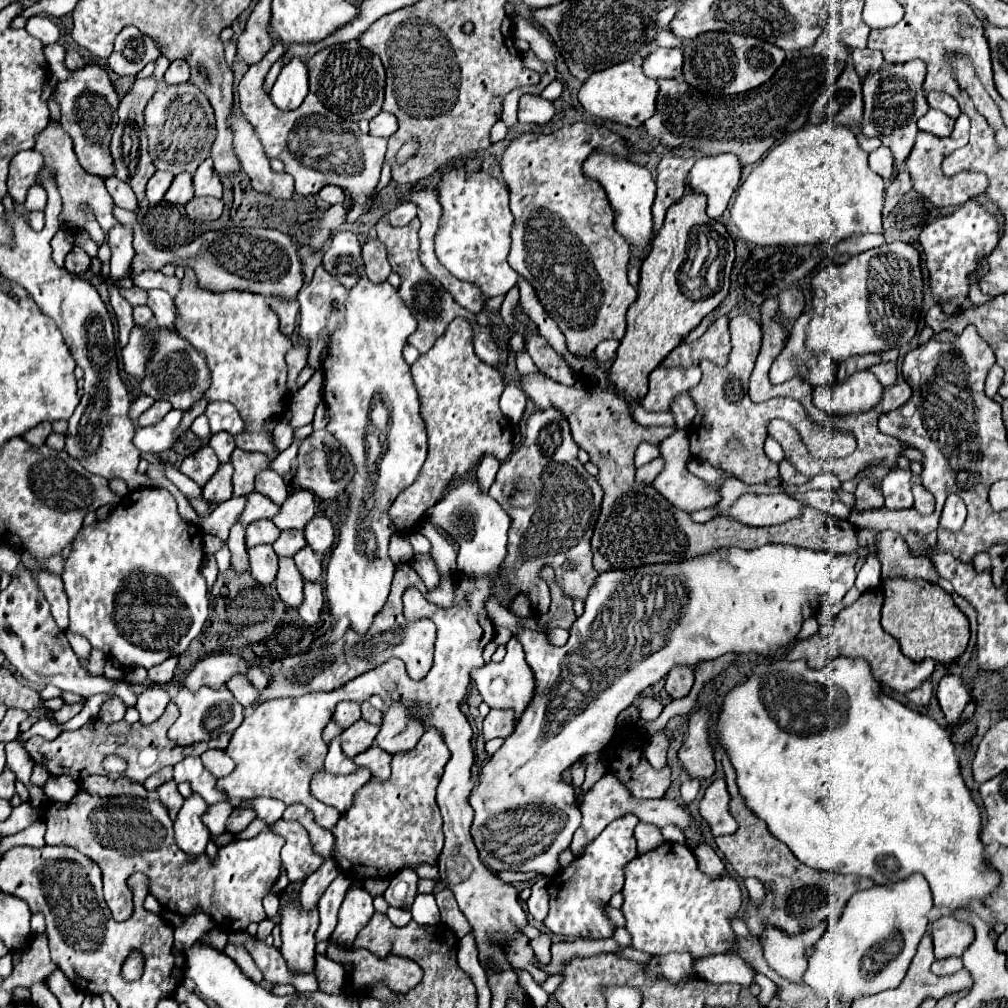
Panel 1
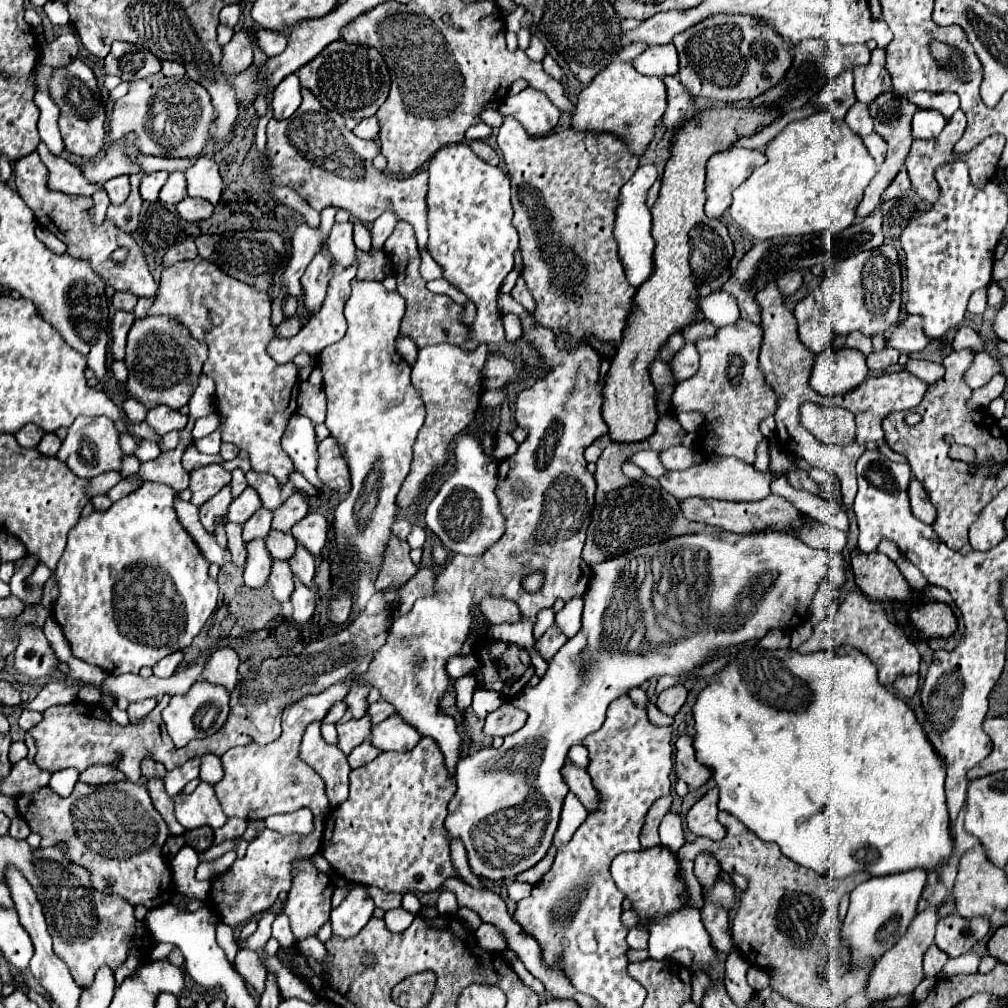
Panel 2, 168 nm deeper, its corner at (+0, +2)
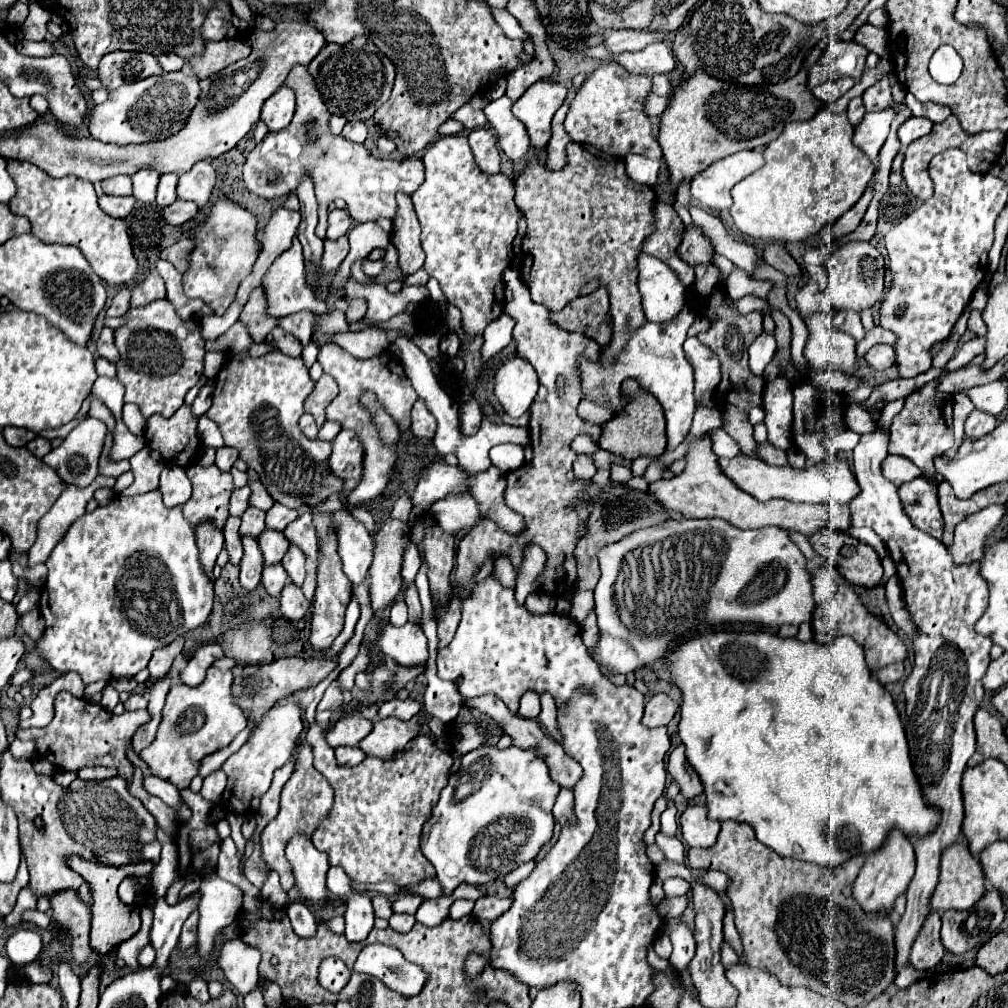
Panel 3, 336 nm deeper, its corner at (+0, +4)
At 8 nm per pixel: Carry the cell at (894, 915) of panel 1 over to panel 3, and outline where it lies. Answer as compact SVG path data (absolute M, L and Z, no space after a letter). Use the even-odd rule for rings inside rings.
M893 829L889 833L889 837L885 839L885 843L881 845L881 849L873 851L865 859L865 865L861 867L861 871L853 883L853 897L867 913L889 911L893 907L893 901L897 899L897 895L907 891L907 885L913 879L913 873L915 873L913 845L909 843L909 839L901 831Z

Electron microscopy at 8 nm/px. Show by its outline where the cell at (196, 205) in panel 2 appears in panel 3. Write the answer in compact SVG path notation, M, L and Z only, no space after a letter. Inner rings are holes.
M177 199L173 205L165 207L163 209L163 219L167 221L167 225L183 225L185 221L193 219L197 215L197 205L195 203L189 203L189 201L181 201Z

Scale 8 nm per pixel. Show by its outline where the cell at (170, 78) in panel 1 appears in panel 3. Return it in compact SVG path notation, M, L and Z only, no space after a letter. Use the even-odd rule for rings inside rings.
M171 53L171 55L159 55L157 61L163 67L163 71L179 71L185 65L185 61L179 55L175 55L175 53Z

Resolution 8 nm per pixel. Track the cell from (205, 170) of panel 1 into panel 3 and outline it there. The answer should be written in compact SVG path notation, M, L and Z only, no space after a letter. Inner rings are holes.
M209 159L195 163L187 173L179 177L177 197L183 201L193 201L197 207L203 207L209 201L209 195L215 187L215 169Z

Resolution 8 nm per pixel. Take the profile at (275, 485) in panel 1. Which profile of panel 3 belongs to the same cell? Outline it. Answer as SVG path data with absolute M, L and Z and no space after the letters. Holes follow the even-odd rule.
M249 469L247 471L247 475L249 475L249 487L251 487L251 497L249 497L249 503L253 505L253 507L257 507L257 509L263 509L263 511L267 511L275 501L269 497L269 493L265 491L265 487L261 485L261 481L259 481L259 477L257 477L257 473L253 471L253 469Z

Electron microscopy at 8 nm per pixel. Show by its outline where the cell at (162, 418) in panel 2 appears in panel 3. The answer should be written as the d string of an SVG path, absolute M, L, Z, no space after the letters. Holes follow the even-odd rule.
M183 405L169 419L161 415L149 417L145 439L147 445L153 447L153 451L161 451L165 463L177 467L189 467L189 463L195 455L199 455L201 449L197 435L197 417L191 413L189 405Z

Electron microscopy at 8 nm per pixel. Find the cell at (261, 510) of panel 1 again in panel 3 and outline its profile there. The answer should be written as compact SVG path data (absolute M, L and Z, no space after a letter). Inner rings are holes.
M241 487L241 489L235 489L229 497L229 515L233 517L241 517L243 511L249 507L249 493L251 489L249 487Z

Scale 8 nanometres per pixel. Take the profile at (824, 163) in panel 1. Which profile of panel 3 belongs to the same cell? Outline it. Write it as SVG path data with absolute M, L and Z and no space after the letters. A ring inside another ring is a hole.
M829 107L819 109L819 113L809 121L791 121L785 125L783 133L771 141L763 153L765 165L739 181L731 189L733 205L729 209L735 227L757 239L779 239L779 241L801 241L819 233L825 225L837 221L845 211L849 211L867 185L873 179L875 165L871 159L851 143L853 125L845 113L833 113Z

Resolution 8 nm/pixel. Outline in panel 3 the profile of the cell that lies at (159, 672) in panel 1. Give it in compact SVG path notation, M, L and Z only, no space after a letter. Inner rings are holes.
M183 637L175 639L173 643L169 643L169 647L161 647L161 651L153 653L153 657L151 657L149 665L147 665L153 679L161 679L161 677L165 677L169 673L173 659L183 651L183 641L185 641Z

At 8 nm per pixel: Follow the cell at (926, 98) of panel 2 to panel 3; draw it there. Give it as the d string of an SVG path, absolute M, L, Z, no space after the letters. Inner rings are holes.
M909 93L905 97L905 103L913 111L915 117L925 117L925 119L929 119L933 123L941 123L943 119L947 119L951 115L951 109L949 107L937 105L937 103L921 103L913 95L909 95Z

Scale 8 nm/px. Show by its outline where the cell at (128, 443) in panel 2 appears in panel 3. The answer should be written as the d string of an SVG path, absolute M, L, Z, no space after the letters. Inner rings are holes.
M94 400L91 403L89 412L90 417L97 418L105 423L109 432L113 432L116 426L116 421L109 409L99 400Z

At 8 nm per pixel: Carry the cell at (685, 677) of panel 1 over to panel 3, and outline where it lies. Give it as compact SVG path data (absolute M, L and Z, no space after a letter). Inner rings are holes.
M659 693L655 697L651 697L645 705L645 715L641 719L641 723L645 727L661 727L661 725L667 725L673 715L677 713L679 709L679 703L675 699L671 699L669 695L665 693Z

